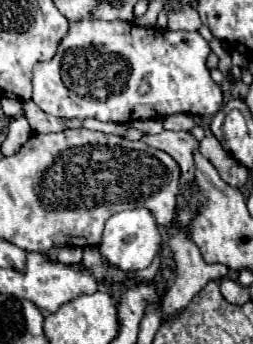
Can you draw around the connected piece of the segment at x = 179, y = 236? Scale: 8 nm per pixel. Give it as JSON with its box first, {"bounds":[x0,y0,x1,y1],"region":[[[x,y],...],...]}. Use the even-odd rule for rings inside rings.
{"bounds":[161,208,229,322],"region":[[[189,208],[177,212],[177,224],[181,226],[181,230],[169,240],[169,246],[173,250],[173,258],[175,258],[175,266],[177,266],[177,276],[173,280],[173,284],[167,288],[163,300],[161,300],[161,318],[163,322],[167,318],[175,318],[175,314],[179,314],[179,310],[185,310],[191,302],[191,298],[195,298],[195,294],[209,282],[209,280],[221,280],[225,276],[229,276],[229,268],[223,264],[207,264],[203,262],[203,256],[199,252],[199,248],[187,238],[187,232],[183,230],[183,226],[187,226],[193,218],[193,212],[189,212]]]}

